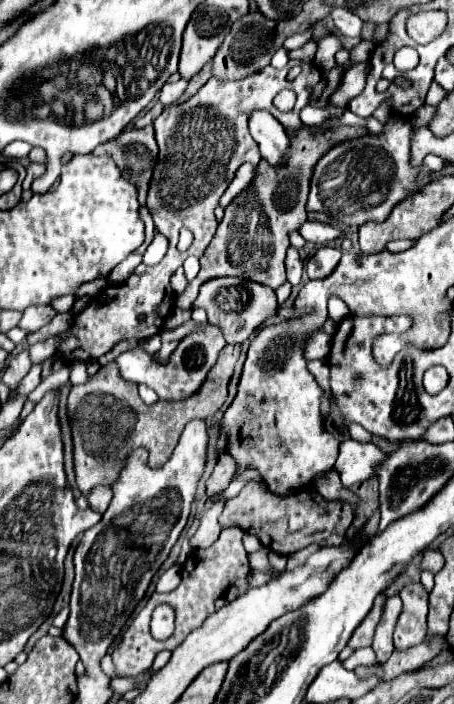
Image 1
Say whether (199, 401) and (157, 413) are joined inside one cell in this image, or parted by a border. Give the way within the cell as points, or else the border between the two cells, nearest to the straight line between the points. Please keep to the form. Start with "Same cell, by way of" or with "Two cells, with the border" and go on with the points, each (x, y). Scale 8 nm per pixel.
Same cell, by way of (178, 412)

